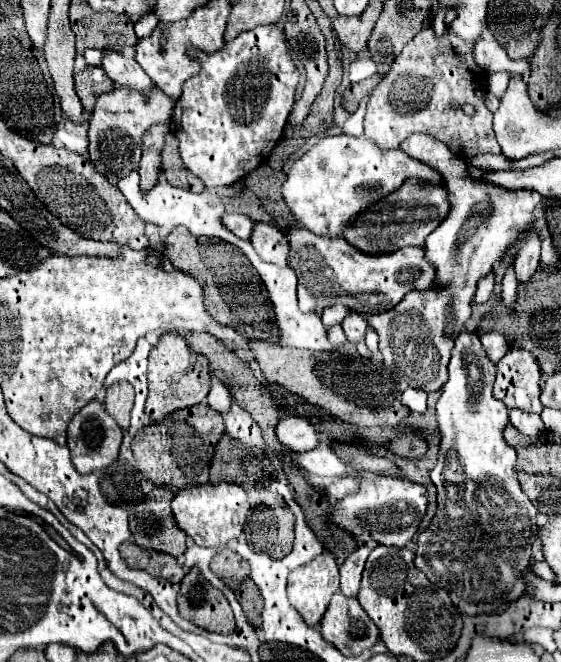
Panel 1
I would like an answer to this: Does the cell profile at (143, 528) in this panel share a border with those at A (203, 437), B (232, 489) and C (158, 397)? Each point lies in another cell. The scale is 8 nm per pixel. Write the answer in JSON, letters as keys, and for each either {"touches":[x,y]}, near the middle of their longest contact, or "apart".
{"A":{"touches":[162,484]},"B":{"touches":[175,517]},"C":"apart"}

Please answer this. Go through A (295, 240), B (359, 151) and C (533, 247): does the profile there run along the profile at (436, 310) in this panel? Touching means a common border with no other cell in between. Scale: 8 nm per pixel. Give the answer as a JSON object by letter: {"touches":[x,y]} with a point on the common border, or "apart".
{"A":{"touches":[412,289]},"B":{"touches":[424,162]},"C":{"touches":[526,233]}}

